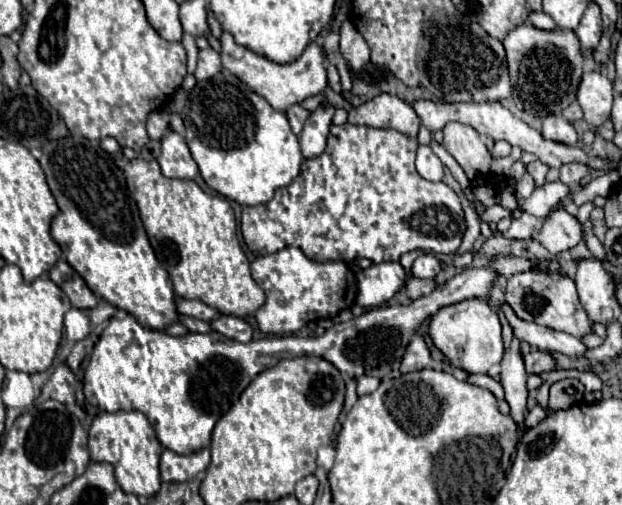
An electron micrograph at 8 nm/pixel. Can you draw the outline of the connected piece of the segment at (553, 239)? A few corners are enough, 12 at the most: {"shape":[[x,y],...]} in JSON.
{"shape":[[553,209],[535,237],[549,253],[573,249],[583,239],[579,221]]}

